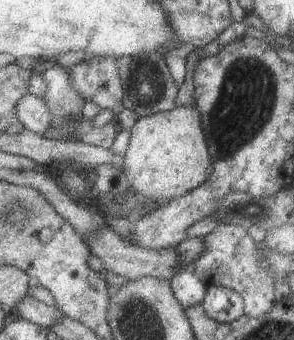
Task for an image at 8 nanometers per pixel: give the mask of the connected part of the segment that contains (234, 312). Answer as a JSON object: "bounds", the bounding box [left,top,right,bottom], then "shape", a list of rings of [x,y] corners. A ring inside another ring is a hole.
{"bounds":[201,287,245,323],"shape":[[[208,287],[201,304],[208,318],[218,323],[232,323],[245,315],[242,296],[225,287]]]}

